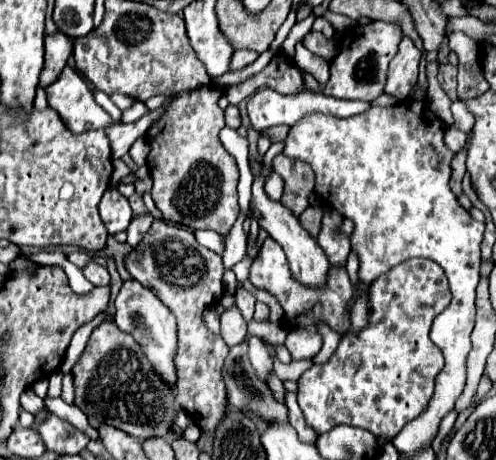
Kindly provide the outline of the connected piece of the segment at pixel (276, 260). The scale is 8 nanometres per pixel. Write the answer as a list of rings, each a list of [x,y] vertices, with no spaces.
[[[268,237],[264,241],[258,257],[250,265],[248,279],[256,289],[268,291],[280,301],[280,305],[284,309],[284,321],[286,321],[288,327],[292,327],[288,331],[288,337],[286,337],[284,345],[288,347],[288,351],[294,359],[314,359],[318,355],[318,351],[322,349],[322,335],[318,333],[320,323],[326,323],[330,329],[334,329],[340,335],[348,333],[348,329],[350,329],[348,303],[352,301],[354,287],[348,279],[348,273],[346,273],[344,265],[340,265],[340,267],[330,265],[326,283],[320,285],[320,287],[314,287],[314,295],[308,295],[310,293],[308,287],[304,287],[300,281],[296,281],[292,277],[292,271],[288,267],[288,261],[286,261],[286,255],[284,255],[282,247],[272,237]]]

